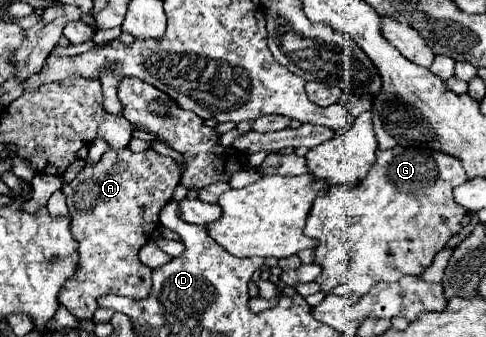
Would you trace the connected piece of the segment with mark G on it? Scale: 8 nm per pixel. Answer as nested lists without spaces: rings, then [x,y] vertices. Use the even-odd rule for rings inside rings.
[[[405,146],[377,150],[375,164],[357,186],[331,186],[327,196],[317,198],[309,212],[305,234],[321,242],[315,248],[315,262],[323,266],[323,272],[317,278],[321,290],[329,294],[335,286],[343,284],[357,296],[363,296],[379,280],[397,282],[405,274],[421,276],[433,262],[433,256],[463,230],[461,220],[467,210],[453,200],[453,188],[463,182],[467,182],[467,174],[461,160],[455,160],[455,156],[445,152],[415,150]]]

